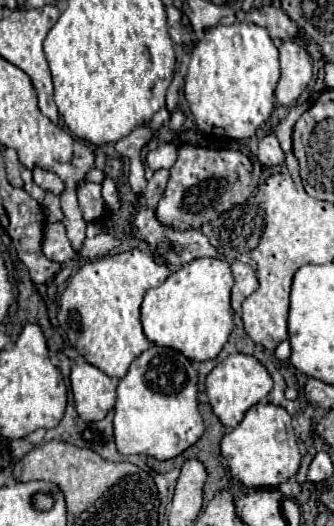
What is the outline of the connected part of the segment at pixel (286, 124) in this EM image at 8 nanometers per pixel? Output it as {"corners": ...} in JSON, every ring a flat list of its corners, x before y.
{"corners":[[310,97,300,99,300,101,288,111,288,115,278,123,278,127,276,127,276,137,278,137,280,147,282,147,284,153,288,153,288,151,292,149,292,129,294,129,294,123,296,123,298,117,308,109,310,101,312,101]]}

